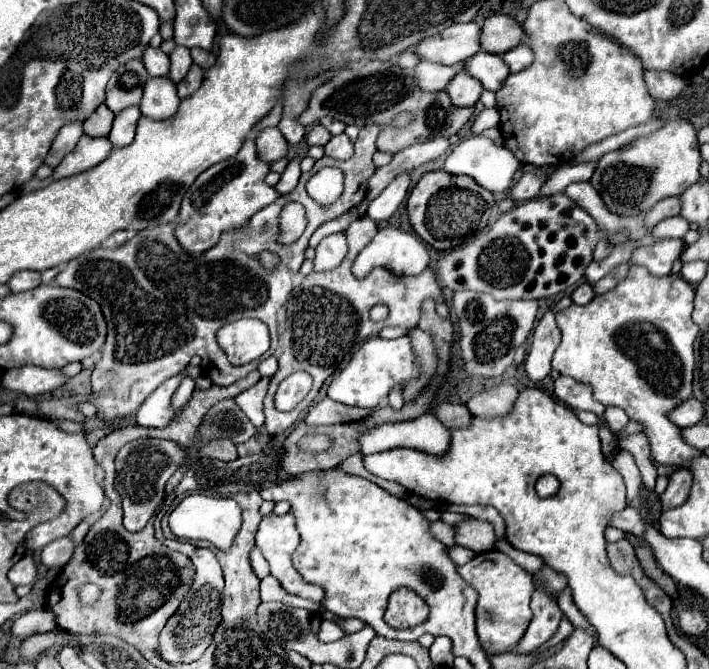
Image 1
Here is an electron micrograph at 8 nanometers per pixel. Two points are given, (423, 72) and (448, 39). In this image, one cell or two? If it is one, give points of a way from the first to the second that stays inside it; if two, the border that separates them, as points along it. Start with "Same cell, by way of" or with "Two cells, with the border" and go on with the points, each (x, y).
Two cells, with the border (419, 61), (429, 61), (431, 64), (445, 66), (452, 66), (457, 65), (458, 63), (463, 63)

